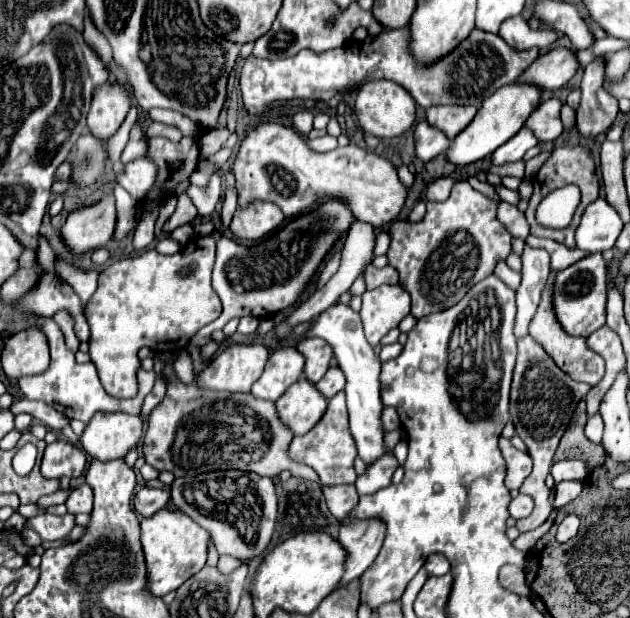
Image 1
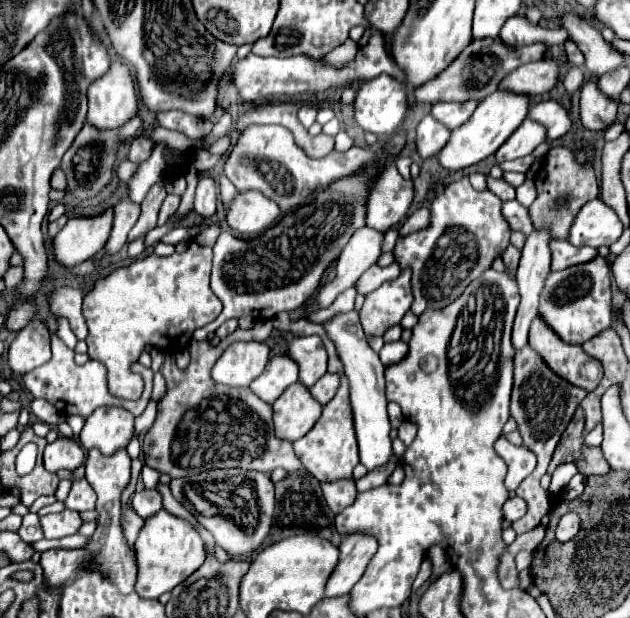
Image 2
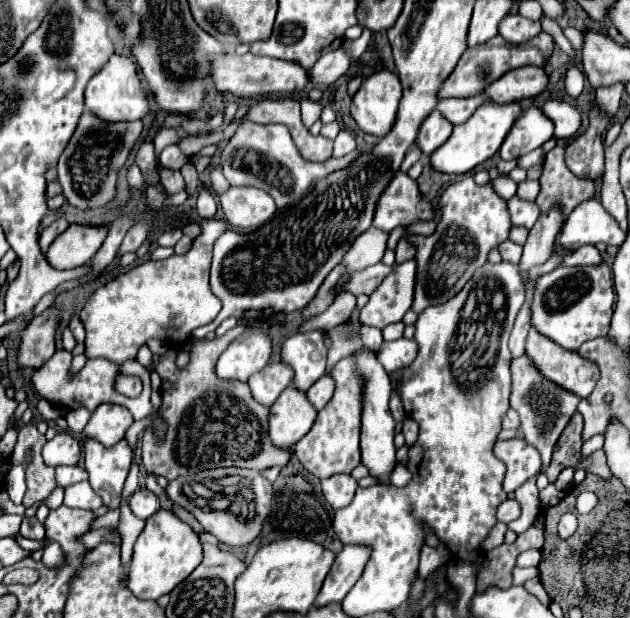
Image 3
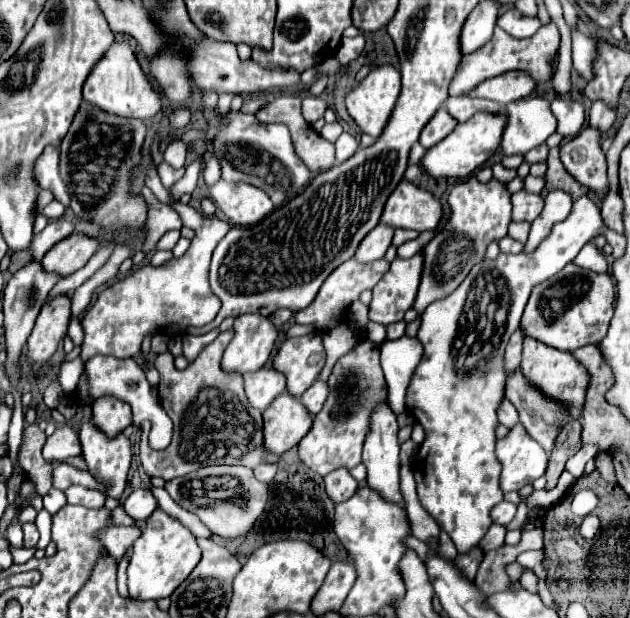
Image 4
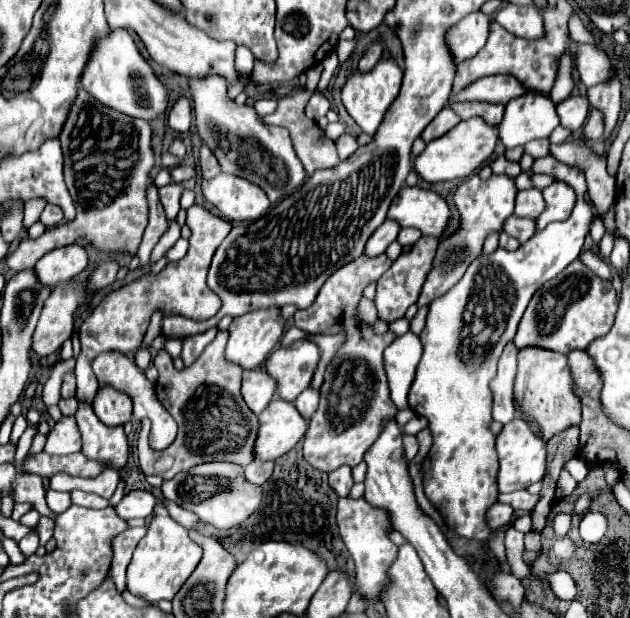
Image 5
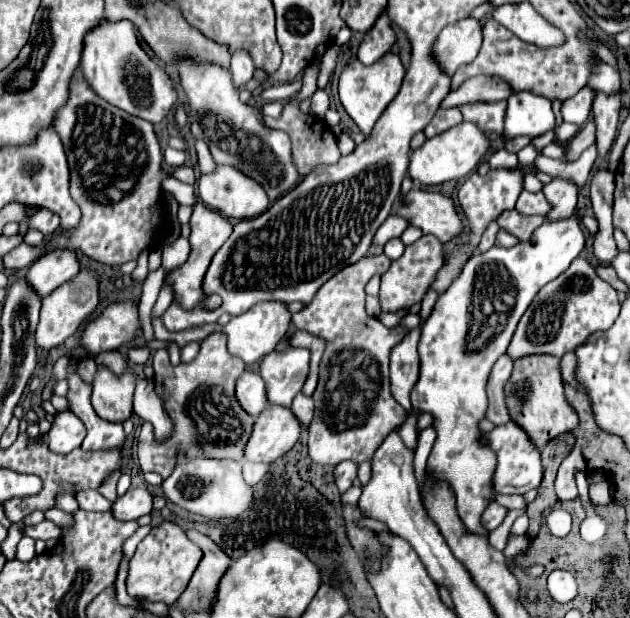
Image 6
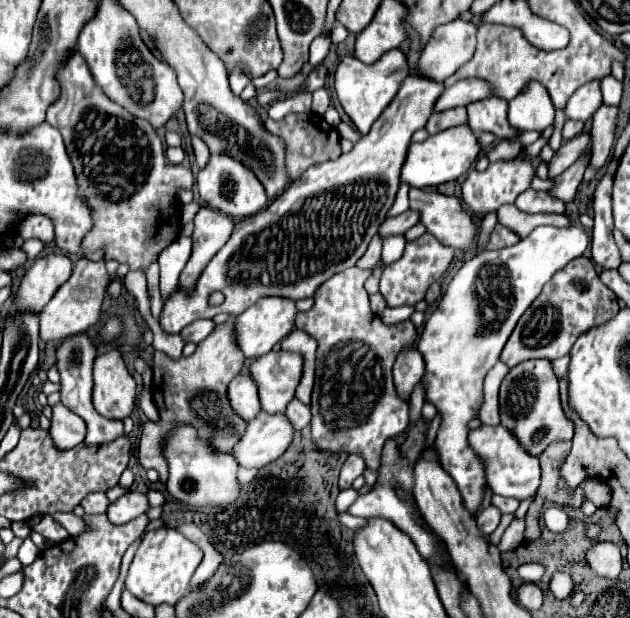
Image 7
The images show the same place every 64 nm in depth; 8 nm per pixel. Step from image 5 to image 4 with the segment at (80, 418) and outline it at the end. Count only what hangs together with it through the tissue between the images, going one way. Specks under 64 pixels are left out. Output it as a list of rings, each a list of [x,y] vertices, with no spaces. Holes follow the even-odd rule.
[[[86,422],[80,426],[80,442],[88,472],[96,478],[96,482],[106,486],[106,498],[118,500],[126,488],[132,460],[130,440],[124,434],[108,440],[92,426],[92,422]]]

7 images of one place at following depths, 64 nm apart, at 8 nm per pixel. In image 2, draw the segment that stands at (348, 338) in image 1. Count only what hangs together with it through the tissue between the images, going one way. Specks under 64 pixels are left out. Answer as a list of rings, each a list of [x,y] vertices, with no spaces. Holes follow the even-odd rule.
[[[356,310],[334,314],[330,320],[322,322],[322,326],[326,330],[326,336],[336,346],[336,352],[344,364],[344,376],[348,378],[348,384],[350,384],[350,406],[352,406],[352,416],[354,416],[358,448],[360,448],[360,462],[368,470],[374,470],[374,468],[386,464],[392,456],[390,422],[388,422],[388,414],[386,414],[388,402],[384,396],[384,388],[386,388],[384,364],[380,362],[378,354],[370,348],[368,340],[364,338]]]

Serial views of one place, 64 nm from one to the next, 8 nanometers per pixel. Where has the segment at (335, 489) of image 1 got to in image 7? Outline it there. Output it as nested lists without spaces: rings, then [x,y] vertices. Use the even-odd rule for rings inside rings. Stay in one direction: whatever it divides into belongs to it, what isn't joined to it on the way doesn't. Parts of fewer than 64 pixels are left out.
[[[358,454],[348,456],[348,460],[342,464],[342,470],[340,470],[340,480],[338,480],[340,490],[350,488],[352,482],[364,472],[364,468],[366,468],[366,464],[364,464],[362,456],[358,456]]]

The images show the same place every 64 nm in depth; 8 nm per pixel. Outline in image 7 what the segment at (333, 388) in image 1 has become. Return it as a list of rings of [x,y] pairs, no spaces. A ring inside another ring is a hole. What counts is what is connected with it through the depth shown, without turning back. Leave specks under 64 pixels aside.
[[[296,398],[288,404],[288,408],[286,408],[286,412],[284,412],[284,414],[286,414],[286,416],[288,416],[288,420],[292,422],[294,430],[302,430],[302,428],[306,428],[306,426],[310,424],[310,420],[312,420],[310,406],[300,404],[300,400],[296,400]]]

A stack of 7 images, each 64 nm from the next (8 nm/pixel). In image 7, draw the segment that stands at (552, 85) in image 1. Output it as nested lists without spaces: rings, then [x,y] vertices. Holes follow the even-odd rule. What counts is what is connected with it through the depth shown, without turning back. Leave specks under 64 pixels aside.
[[[466,78],[456,82],[454,86],[446,88],[442,92],[442,96],[436,102],[436,112],[444,112],[450,108],[458,108],[458,106],[468,106],[476,100],[484,100],[488,96],[494,96],[494,88],[490,84],[484,84],[484,80],[476,80],[476,78]]]

